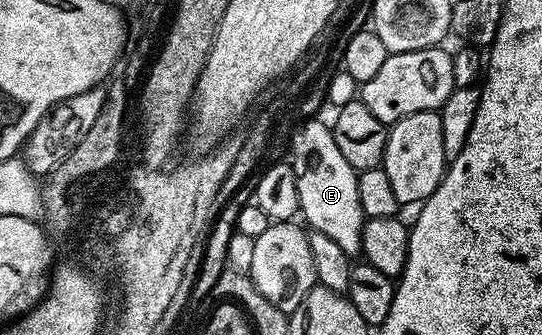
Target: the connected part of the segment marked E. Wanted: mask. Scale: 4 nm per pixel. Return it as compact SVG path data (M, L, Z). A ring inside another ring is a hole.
M306 119L294 134L288 137L294 144L292 164L298 188L298 207L305 224L315 233L328 235L352 259L362 252L362 227L364 214L360 207L358 173L340 155L340 147L334 142L334 130L321 119Z

